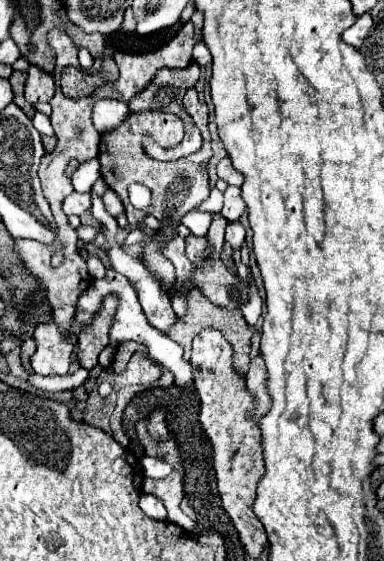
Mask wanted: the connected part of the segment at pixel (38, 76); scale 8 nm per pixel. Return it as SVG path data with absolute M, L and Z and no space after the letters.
M31 66L27 70L29 78L25 82L25 98L29 104L37 104L37 102L49 102L55 96L55 84L53 84L53 76L39 70L37 66Z

